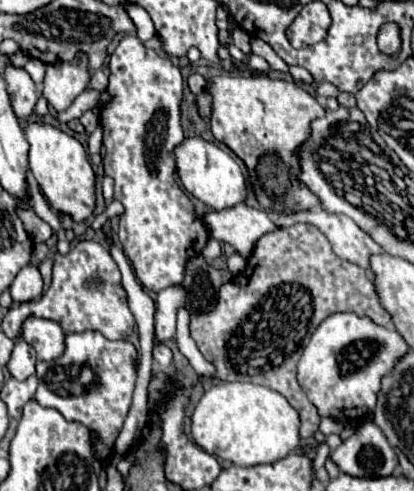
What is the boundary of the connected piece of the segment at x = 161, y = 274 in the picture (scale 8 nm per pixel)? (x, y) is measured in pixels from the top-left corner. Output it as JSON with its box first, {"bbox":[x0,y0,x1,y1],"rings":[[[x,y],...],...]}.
{"bbox":[100,35,208,291],"rings":[[[126,35],[118,47],[114,49],[114,53],[110,55],[110,61],[108,61],[108,69],[110,69],[110,81],[108,81],[108,87],[106,87],[106,93],[110,95],[110,101],[104,103],[104,107],[100,109],[100,125],[104,129],[104,141],[102,141],[102,147],[104,147],[104,173],[110,175],[114,179],[114,199],[118,199],[122,205],[124,205],[124,215],[120,219],[120,231],[118,231],[118,237],[120,237],[120,243],[124,245],[124,253],[128,255],[128,259],[132,261],[134,269],[136,269],[136,277],[142,281],[142,285],[148,289],[148,291],[162,291],[166,287],[172,287],[172,285],[178,285],[184,277],[184,265],[190,257],[198,255],[202,251],[202,247],[206,245],[206,239],[208,239],[208,233],[206,233],[206,227],[202,223],[202,219],[194,213],[194,207],[190,203],[190,199],[182,193],[182,189],[178,187],[176,179],[174,179],[174,147],[184,139],[184,133],[182,133],[182,123],[180,123],[180,103],[182,103],[182,75],[180,75],[180,67],[176,65],[174,59],[170,59],[170,55],[166,55],[160,47],[160,41],[158,39],[152,39],[152,41],[140,41],[136,35]]]}

